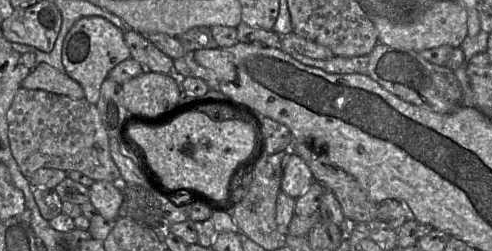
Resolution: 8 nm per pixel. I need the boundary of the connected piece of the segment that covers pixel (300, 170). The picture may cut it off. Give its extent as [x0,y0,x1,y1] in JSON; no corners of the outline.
[281,150,314,199]

